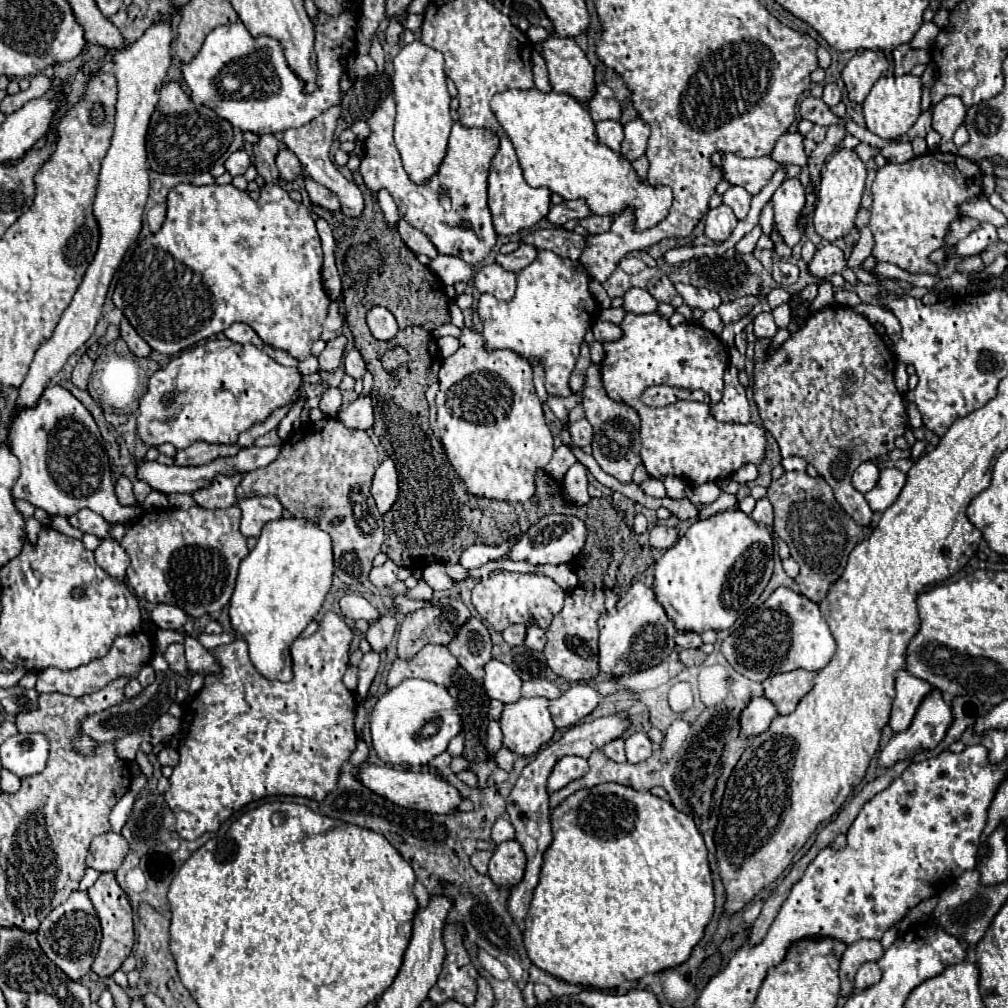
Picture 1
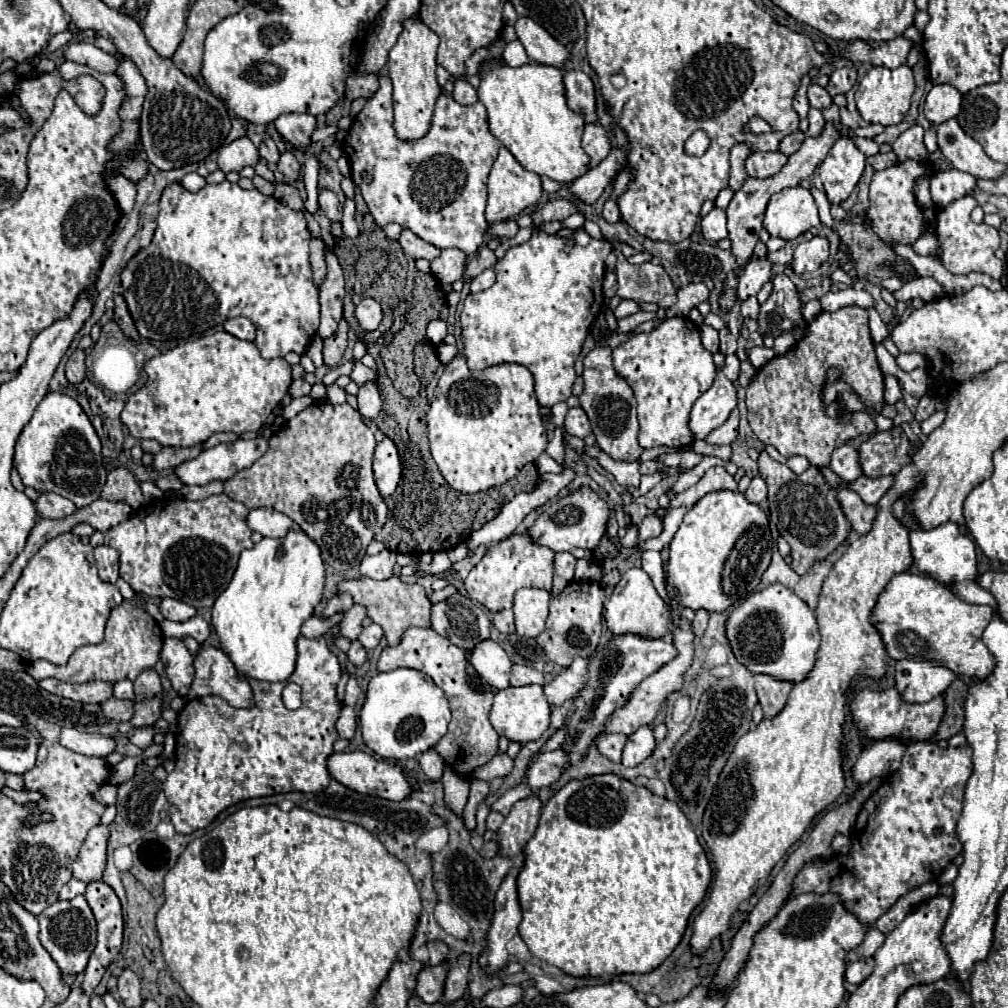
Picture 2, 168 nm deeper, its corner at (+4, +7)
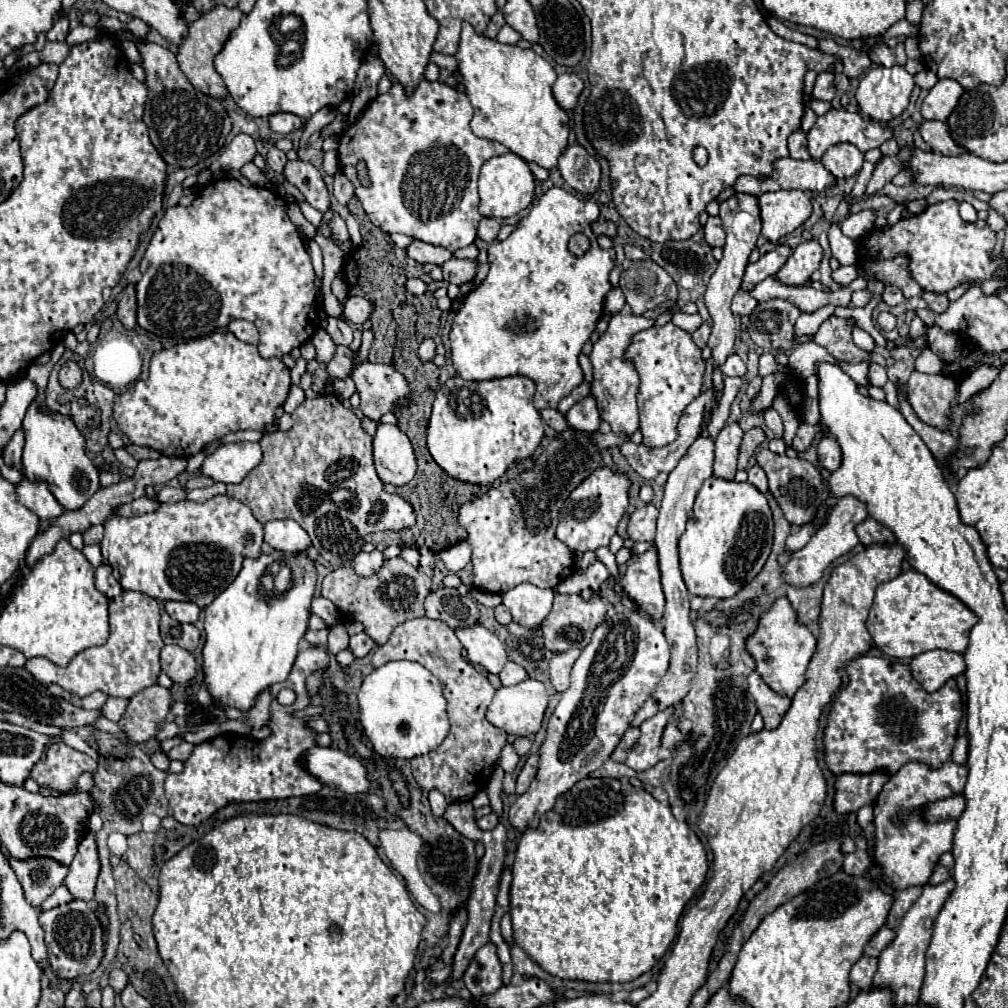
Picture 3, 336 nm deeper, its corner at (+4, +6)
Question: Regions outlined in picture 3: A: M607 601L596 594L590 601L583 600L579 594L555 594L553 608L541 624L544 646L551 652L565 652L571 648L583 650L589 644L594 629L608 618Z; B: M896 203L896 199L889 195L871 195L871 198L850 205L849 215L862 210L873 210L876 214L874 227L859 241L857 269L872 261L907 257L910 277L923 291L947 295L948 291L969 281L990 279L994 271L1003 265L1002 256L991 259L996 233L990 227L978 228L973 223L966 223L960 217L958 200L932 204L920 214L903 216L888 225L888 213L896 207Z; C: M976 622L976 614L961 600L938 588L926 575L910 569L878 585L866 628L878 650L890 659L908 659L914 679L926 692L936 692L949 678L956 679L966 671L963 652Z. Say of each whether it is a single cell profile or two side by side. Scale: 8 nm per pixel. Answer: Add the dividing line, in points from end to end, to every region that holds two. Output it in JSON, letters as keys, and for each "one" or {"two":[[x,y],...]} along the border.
{"A":"one","B":"one","C":{"two":[[962,654],[949,649],[936,648],[922,651],[909,660]]}}

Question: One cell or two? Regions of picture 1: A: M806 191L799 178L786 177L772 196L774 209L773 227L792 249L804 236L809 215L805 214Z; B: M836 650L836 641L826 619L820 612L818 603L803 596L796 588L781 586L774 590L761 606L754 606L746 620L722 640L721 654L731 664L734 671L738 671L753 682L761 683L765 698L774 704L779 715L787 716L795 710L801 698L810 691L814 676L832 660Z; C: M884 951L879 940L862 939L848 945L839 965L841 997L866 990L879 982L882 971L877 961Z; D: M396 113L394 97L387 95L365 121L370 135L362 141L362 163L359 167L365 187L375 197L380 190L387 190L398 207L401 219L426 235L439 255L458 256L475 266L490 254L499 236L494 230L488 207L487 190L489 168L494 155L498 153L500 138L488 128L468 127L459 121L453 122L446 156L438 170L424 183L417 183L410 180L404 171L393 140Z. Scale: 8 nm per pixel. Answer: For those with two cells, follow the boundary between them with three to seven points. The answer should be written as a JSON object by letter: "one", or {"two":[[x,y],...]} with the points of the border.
{"A":"one","B":{"two":[[816,672],[798,668],[770,675],[760,682]]},"C":{"two":[[876,961],[866,961],[855,972],[853,986],[856,990]]},"D":"one"}

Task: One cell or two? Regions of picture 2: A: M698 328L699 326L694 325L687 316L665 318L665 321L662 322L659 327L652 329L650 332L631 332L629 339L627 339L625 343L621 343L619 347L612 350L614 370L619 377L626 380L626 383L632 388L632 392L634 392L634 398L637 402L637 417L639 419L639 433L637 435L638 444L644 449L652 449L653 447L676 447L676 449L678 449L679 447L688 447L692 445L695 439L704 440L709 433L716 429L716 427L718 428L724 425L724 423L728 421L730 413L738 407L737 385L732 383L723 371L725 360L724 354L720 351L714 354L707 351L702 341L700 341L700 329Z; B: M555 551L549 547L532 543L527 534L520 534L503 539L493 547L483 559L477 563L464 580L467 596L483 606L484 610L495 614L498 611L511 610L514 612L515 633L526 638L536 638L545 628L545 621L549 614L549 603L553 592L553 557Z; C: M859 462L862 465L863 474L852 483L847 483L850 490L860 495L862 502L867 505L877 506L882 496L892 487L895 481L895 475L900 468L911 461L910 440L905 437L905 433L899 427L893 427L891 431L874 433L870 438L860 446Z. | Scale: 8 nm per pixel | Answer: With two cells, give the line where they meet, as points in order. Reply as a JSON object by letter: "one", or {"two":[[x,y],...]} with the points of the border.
{"A":{"two":[[713,354],[716,367],[713,382],[693,403],[689,412],[688,426],[695,438]]},"B":{"two":[[551,595],[537,587],[520,588],[513,595],[511,609]]},"C":{"two":[[862,474],[870,477],[881,474],[891,474],[894,476]]}}

